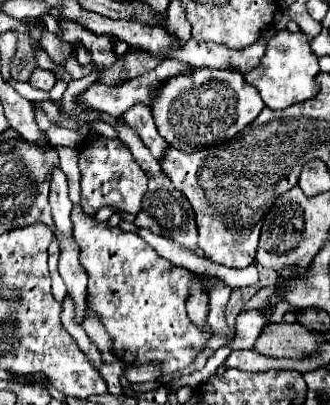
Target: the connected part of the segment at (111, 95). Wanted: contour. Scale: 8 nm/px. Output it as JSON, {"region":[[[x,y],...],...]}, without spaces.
{"region":[[[164,59],[154,71],[128,79],[120,87],[116,87],[116,85],[110,87],[110,85],[98,81],[80,93],[76,97],[76,103],[98,109],[98,111],[106,111],[106,113],[124,113],[128,107],[132,107],[136,103],[150,105],[150,97],[152,97],[150,91],[154,89],[154,85],[158,85],[158,81],[166,81],[166,77],[178,75],[180,71],[184,71],[188,67],[190,65],[182,65],[174,59]]]}

